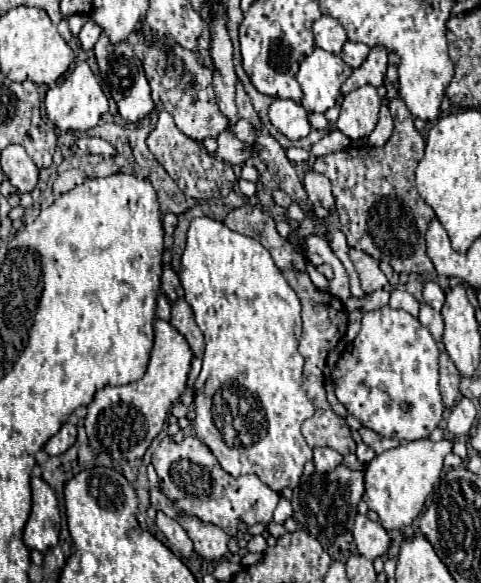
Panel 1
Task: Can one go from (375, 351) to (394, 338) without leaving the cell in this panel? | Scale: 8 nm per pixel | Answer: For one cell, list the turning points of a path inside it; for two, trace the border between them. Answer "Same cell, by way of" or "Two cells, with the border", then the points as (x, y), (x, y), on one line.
Same cell, by way of (383, 345)

